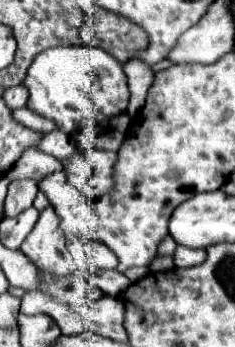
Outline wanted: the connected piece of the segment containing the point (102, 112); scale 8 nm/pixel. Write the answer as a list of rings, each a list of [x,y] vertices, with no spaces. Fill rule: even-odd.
[[[55,46],[39,52],[23,86],[29,92],[27,108],[39,116],[45,116],[57,124],[57,130],[65,134],[77,134],[79,126],[99,124],[127,110],[129,90],[123,66],[105,50],[91,46]]]

